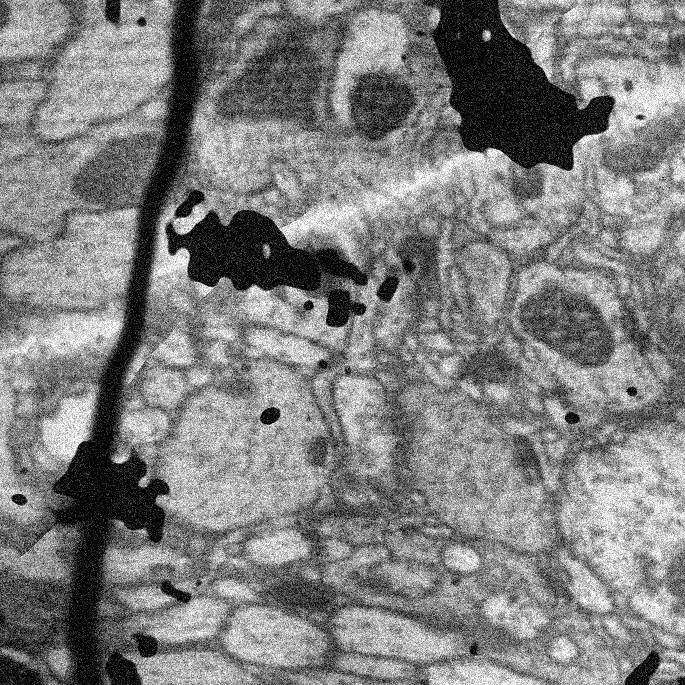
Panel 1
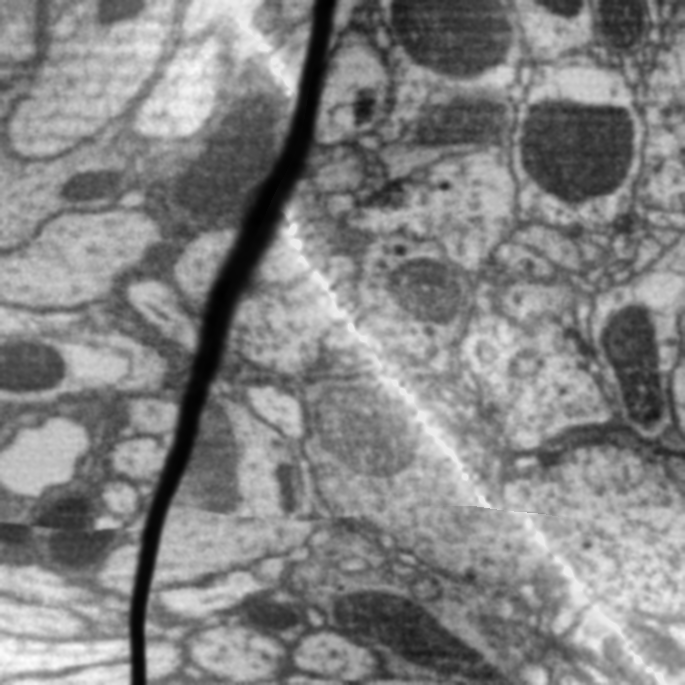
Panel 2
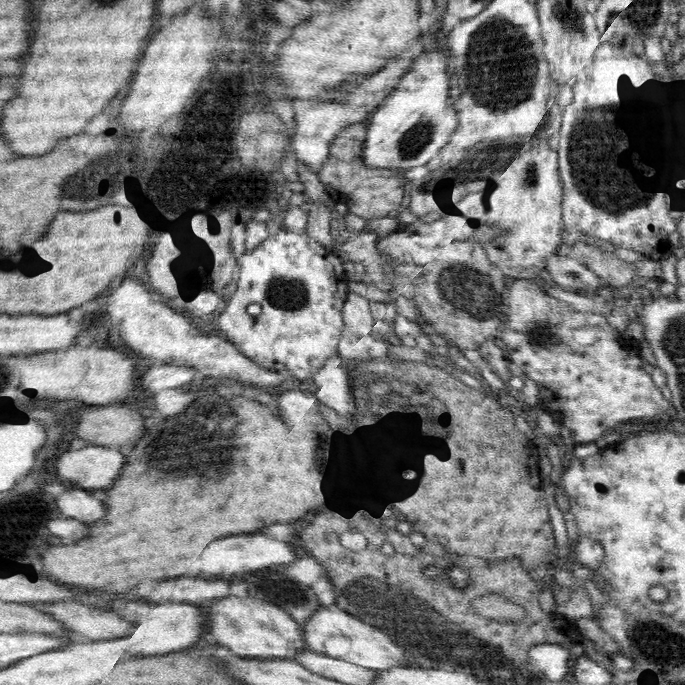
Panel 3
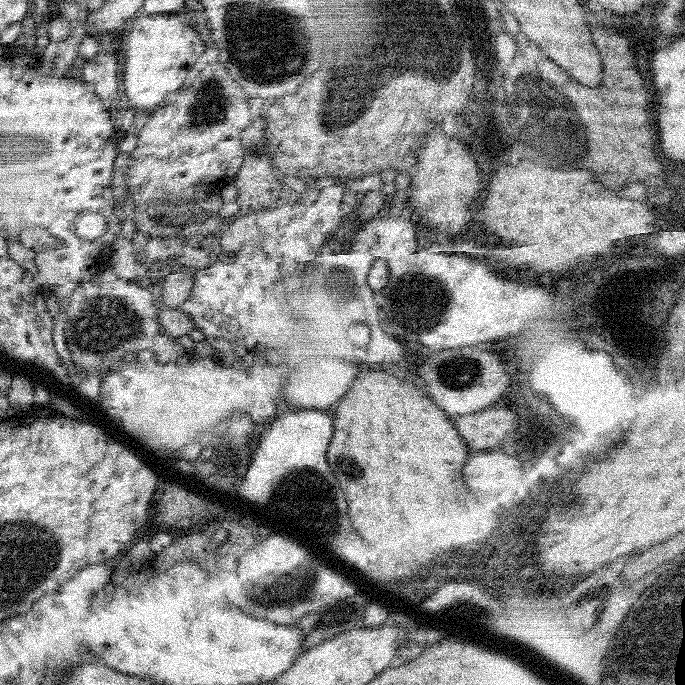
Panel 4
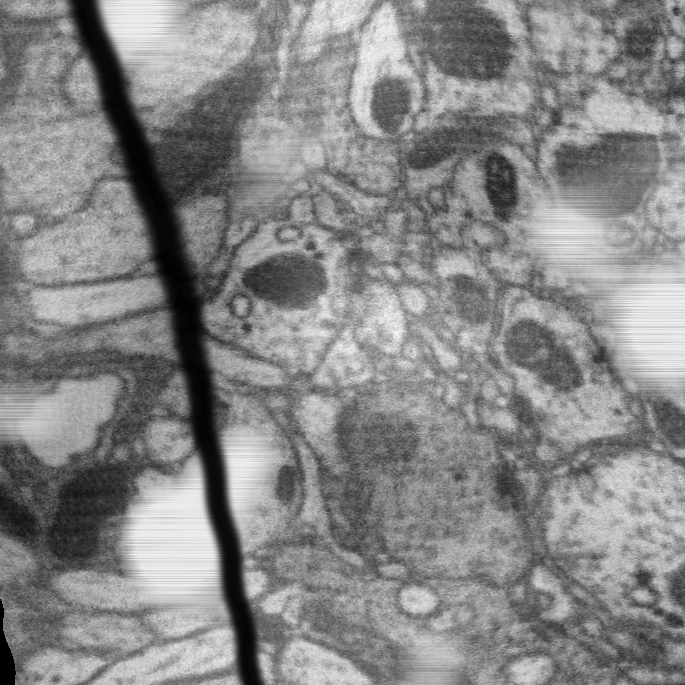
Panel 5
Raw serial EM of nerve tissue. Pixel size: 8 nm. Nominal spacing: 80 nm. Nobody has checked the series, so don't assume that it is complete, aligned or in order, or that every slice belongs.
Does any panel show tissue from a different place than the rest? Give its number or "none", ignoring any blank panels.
none

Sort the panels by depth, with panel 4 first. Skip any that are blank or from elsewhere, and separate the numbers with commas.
4, 1, 5, 3, 2

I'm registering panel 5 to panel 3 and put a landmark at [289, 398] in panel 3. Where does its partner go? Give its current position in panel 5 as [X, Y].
[283, 397]

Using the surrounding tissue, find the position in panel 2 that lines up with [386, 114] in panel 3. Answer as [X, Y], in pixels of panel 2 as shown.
[331, 72]

